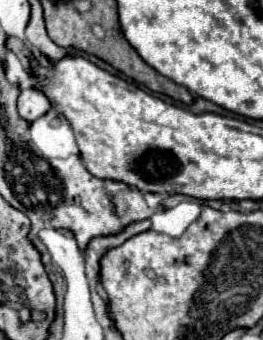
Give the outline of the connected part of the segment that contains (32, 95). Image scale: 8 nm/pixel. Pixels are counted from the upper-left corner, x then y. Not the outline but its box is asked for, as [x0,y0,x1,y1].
[17,87,51,121]

